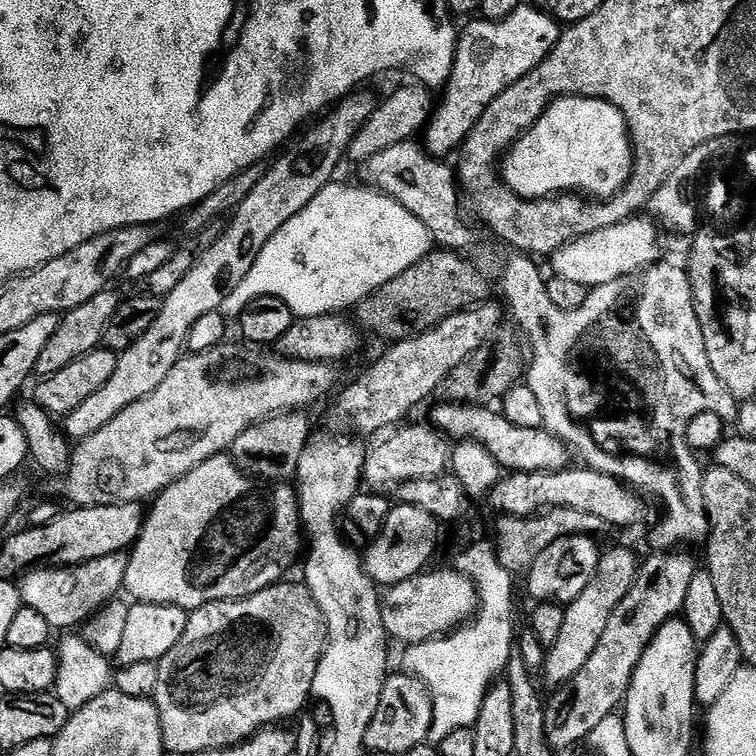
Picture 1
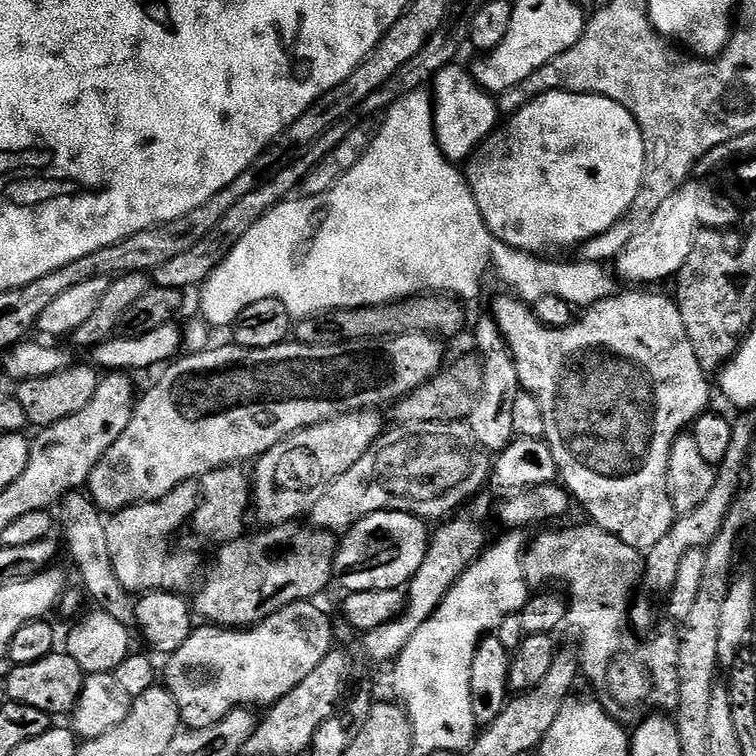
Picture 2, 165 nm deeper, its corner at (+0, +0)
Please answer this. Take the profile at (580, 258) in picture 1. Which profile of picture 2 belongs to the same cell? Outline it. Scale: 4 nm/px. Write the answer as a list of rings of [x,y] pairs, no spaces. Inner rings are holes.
[[[689,182],[674,190],[674,194],[654,210],[652,221],[630,238],[626,250],[614,261],[621,281],[633,280],[636,286],[656,286],[659,280],[671,281],[679,276],[682,266],[686,266],[686,258],[690,258],[690,250],[701,235],[700,228],[728,228],[735,222],[737,205],[729,197],[718,195],[711,183],[696,183],[700,184]]]

